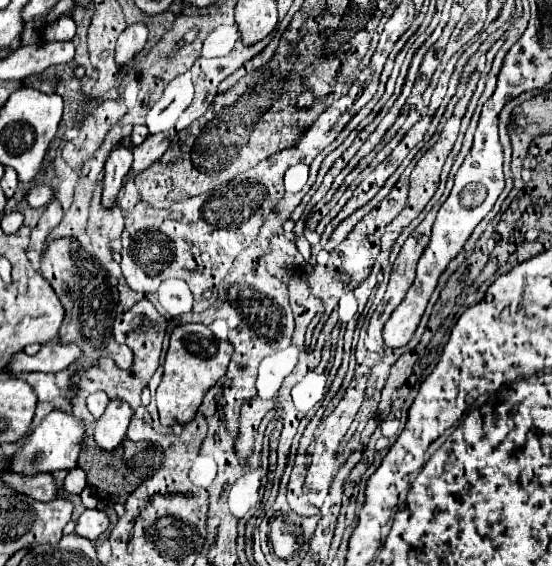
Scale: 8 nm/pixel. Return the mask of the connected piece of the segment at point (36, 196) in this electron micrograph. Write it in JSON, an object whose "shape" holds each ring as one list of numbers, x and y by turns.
{"shape":[[32,186,26,190,26,194,28,194,26,198,32,208,38,208,38,206,46,204,46,200,52,198,52,190,48,186]]}

